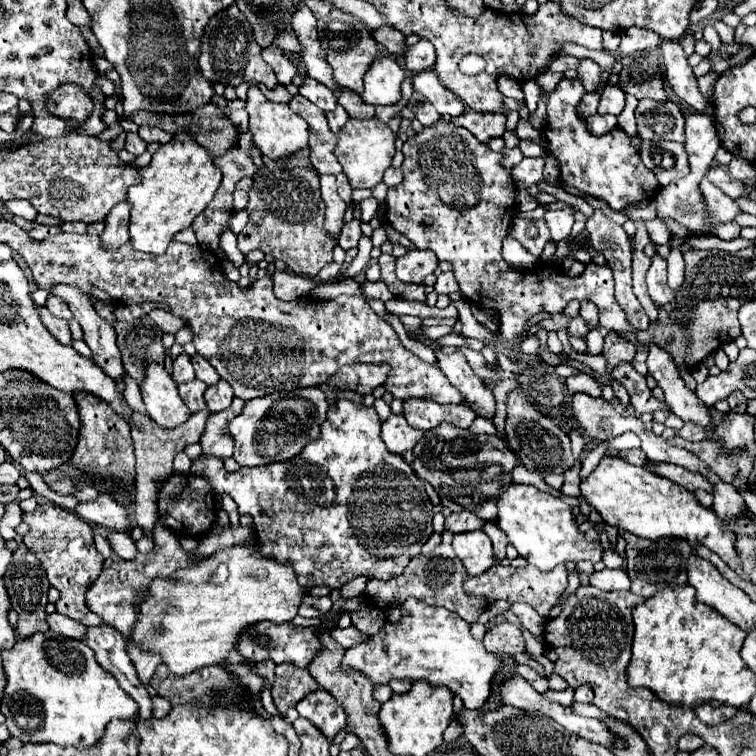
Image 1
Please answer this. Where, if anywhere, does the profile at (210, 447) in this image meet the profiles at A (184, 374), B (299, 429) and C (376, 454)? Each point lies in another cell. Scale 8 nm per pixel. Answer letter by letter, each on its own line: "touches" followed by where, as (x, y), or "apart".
A: apart
B: touches (227, 429)
C: touches (211, 457)

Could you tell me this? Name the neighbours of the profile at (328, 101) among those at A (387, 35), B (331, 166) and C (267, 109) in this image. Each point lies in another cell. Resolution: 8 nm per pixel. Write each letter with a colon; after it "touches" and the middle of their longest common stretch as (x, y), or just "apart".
A: apart
B: touches (312, 102)
C: apart

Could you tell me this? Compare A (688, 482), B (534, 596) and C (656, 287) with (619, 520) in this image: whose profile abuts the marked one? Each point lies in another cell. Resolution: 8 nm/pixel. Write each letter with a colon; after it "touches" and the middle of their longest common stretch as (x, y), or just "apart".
A: touches (669, 479)
B: apart
C: apart

